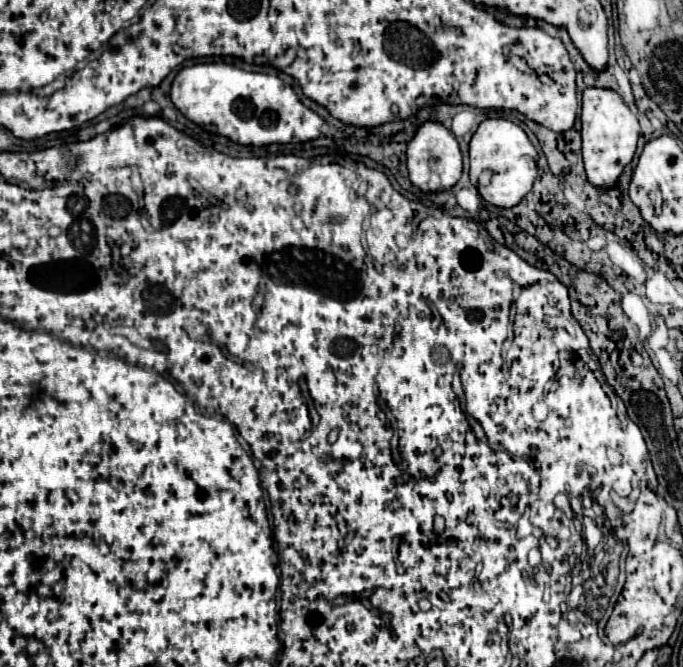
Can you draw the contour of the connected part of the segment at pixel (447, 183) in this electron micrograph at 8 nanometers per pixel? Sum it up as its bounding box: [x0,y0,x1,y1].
[408,120,462,192]

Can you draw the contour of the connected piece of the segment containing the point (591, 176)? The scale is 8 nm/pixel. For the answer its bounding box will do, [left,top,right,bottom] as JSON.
[582,88,640,186]

